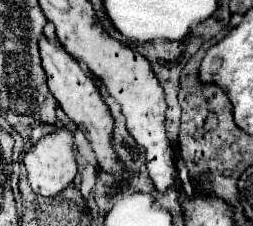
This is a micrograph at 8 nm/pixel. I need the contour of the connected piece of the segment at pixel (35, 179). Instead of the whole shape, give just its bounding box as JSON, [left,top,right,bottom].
[24,128,78,196]

